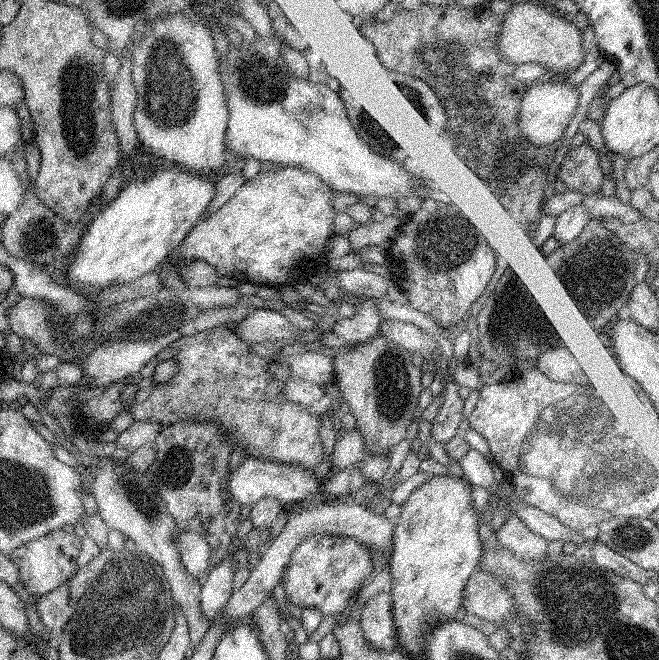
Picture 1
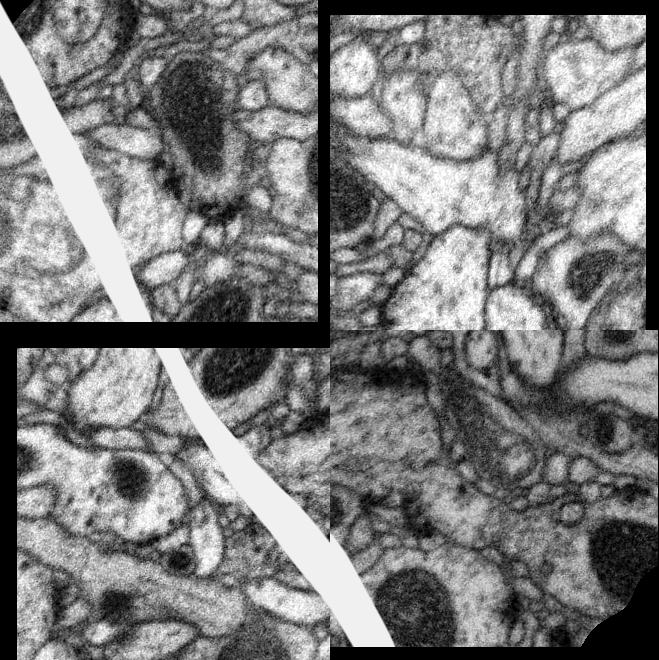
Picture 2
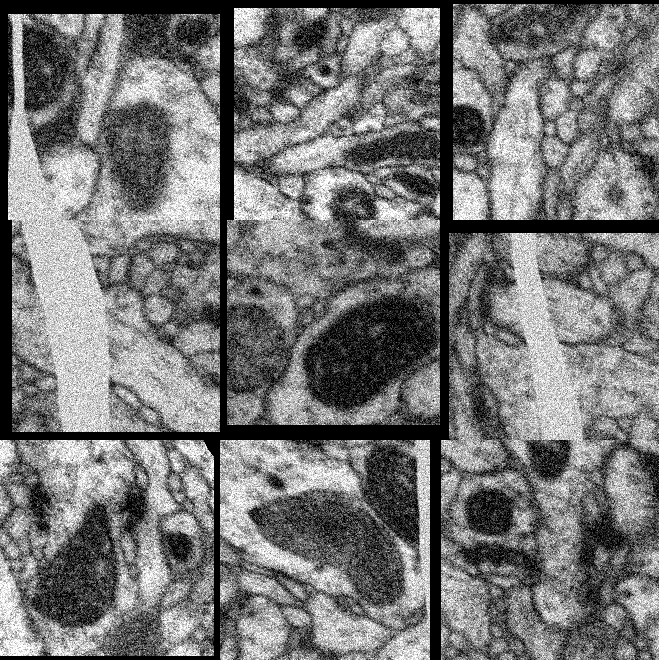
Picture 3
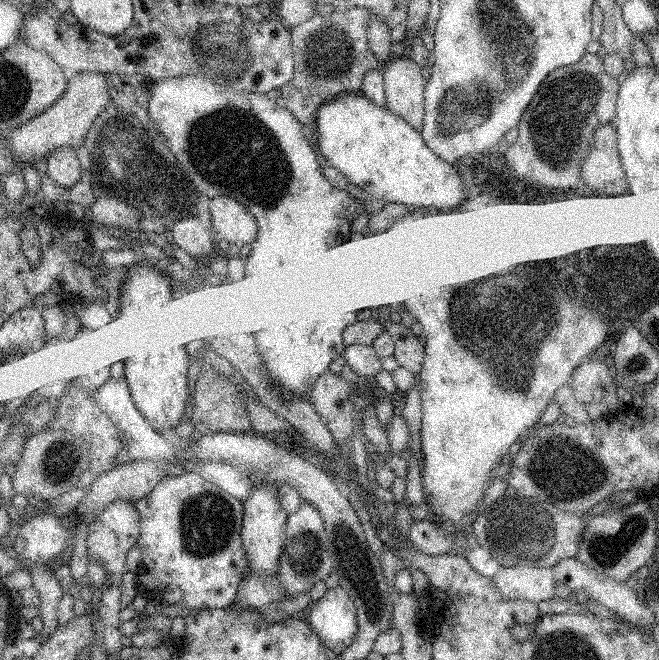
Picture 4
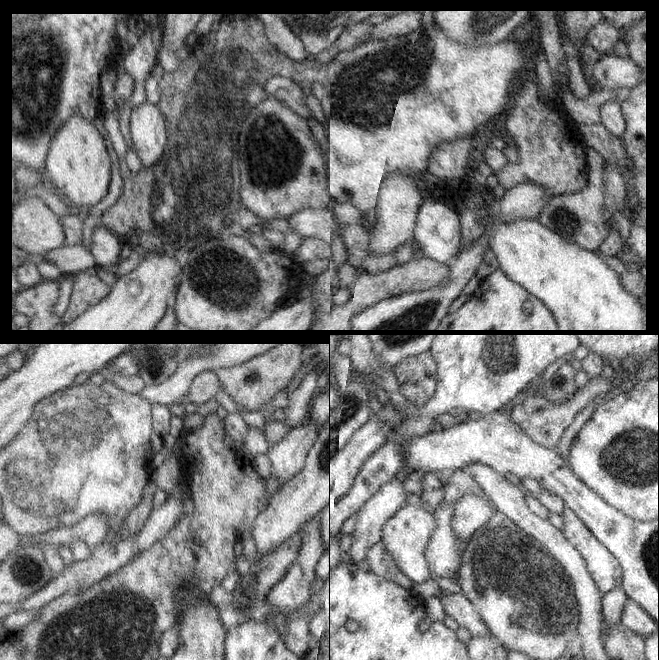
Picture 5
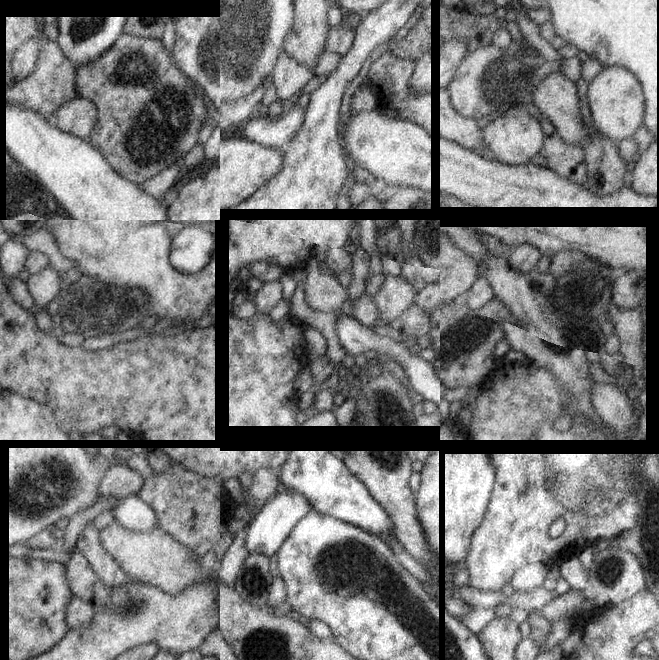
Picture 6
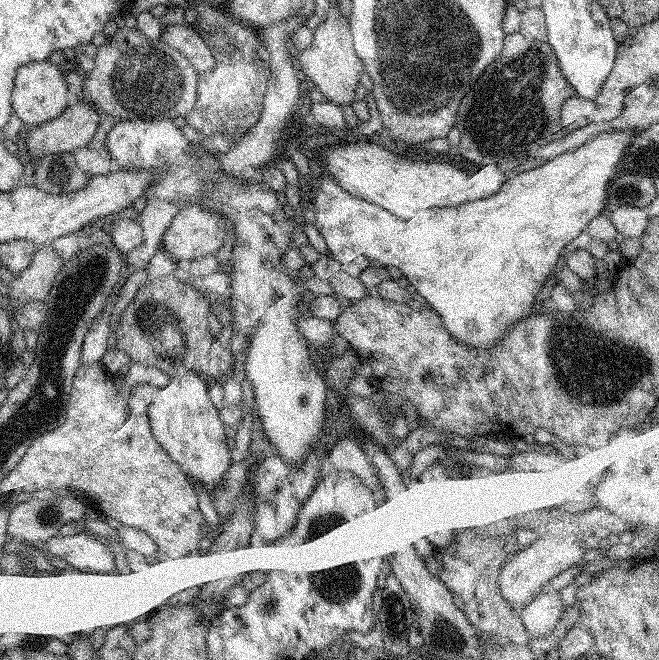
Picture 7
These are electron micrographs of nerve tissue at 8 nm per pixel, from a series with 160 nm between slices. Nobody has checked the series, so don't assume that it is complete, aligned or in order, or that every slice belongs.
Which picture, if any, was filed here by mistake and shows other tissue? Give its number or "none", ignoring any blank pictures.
none

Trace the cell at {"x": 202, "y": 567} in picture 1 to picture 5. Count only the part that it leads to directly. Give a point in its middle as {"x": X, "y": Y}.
{"x": 405, "y": 535}

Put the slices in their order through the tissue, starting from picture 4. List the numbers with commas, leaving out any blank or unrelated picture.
4, 3, 7, 6, 2, 1, 5

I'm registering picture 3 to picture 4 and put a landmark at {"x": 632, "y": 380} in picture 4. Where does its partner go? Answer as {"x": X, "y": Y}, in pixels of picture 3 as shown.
{"x": 16, "y": 472}

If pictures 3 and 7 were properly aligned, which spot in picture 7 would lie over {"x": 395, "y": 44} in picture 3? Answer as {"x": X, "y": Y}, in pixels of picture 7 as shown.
{"x": 532, "y": 531}

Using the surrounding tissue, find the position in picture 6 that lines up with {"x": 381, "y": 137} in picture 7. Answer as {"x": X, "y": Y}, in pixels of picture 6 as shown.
{"x": 262, "y": 120}

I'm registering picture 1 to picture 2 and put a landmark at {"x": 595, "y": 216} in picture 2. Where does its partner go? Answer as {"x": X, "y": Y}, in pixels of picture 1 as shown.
{"x": 218, "y": 52}

